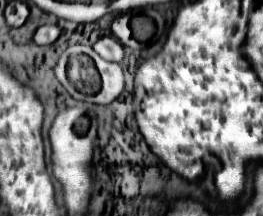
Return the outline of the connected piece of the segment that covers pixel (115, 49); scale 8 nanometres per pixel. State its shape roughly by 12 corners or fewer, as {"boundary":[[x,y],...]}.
{"boundary":[[104,36],[94,44],[94,50],[112,62],[122,62],[124,48]]}

